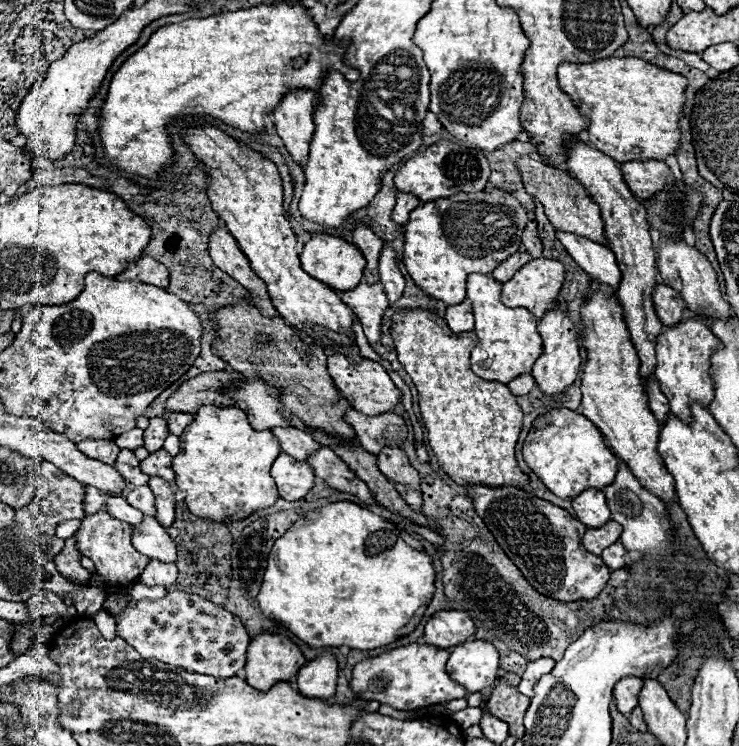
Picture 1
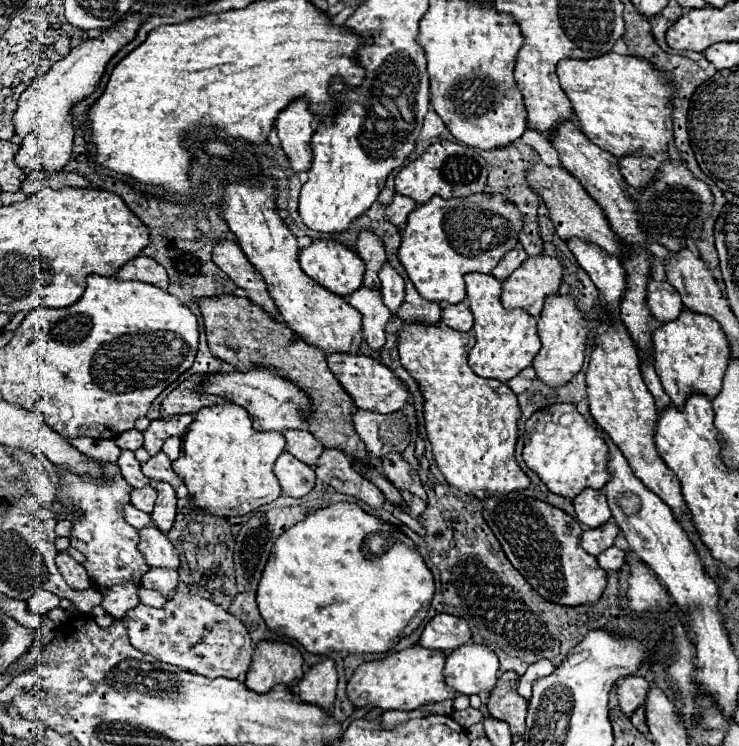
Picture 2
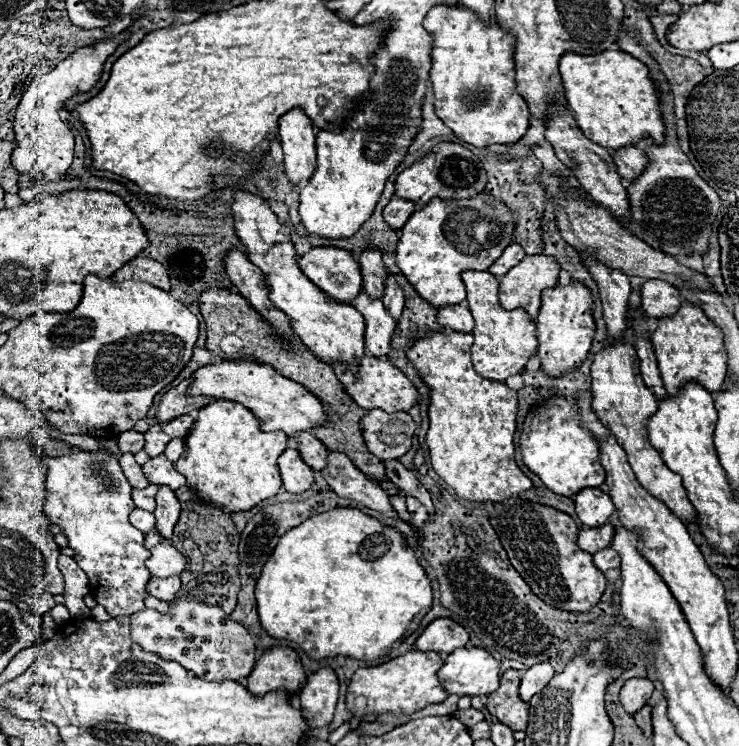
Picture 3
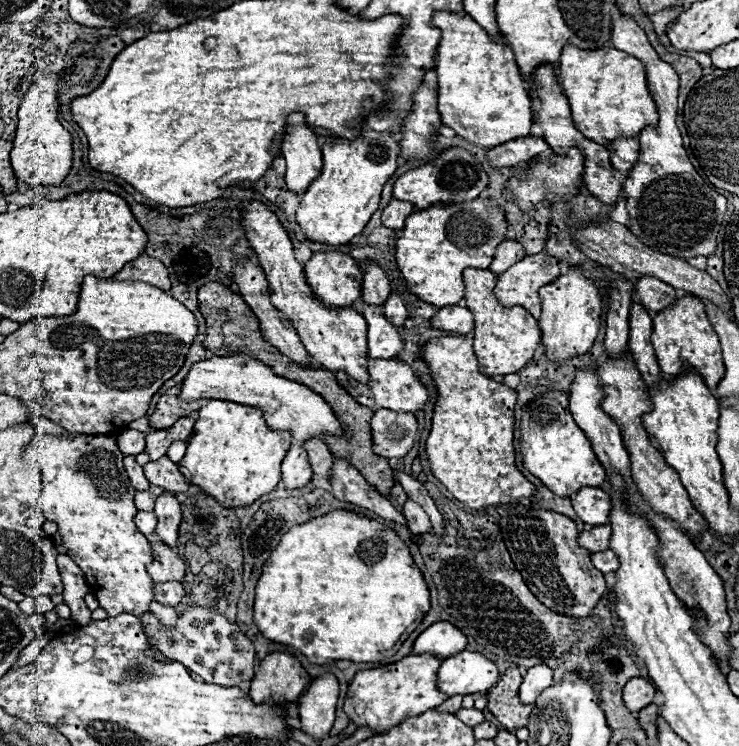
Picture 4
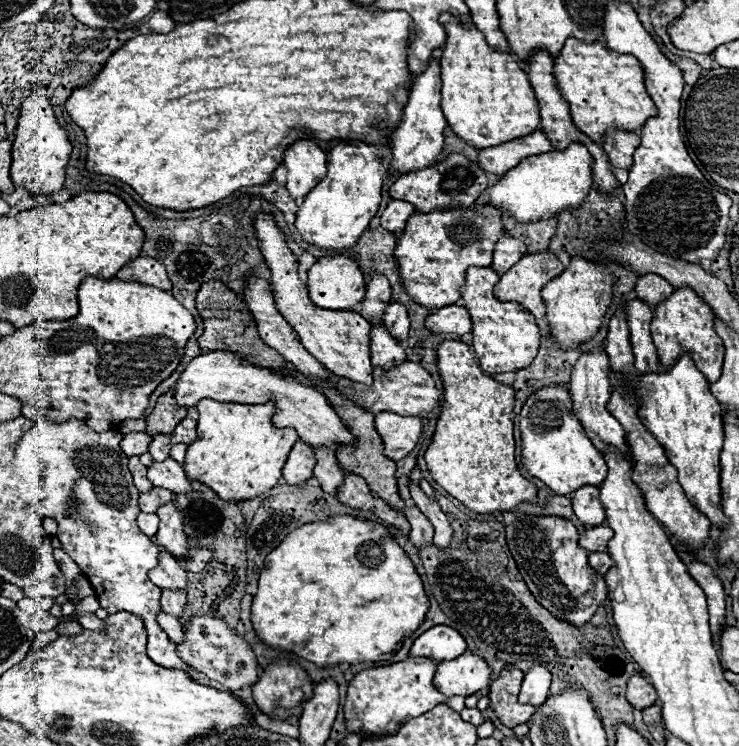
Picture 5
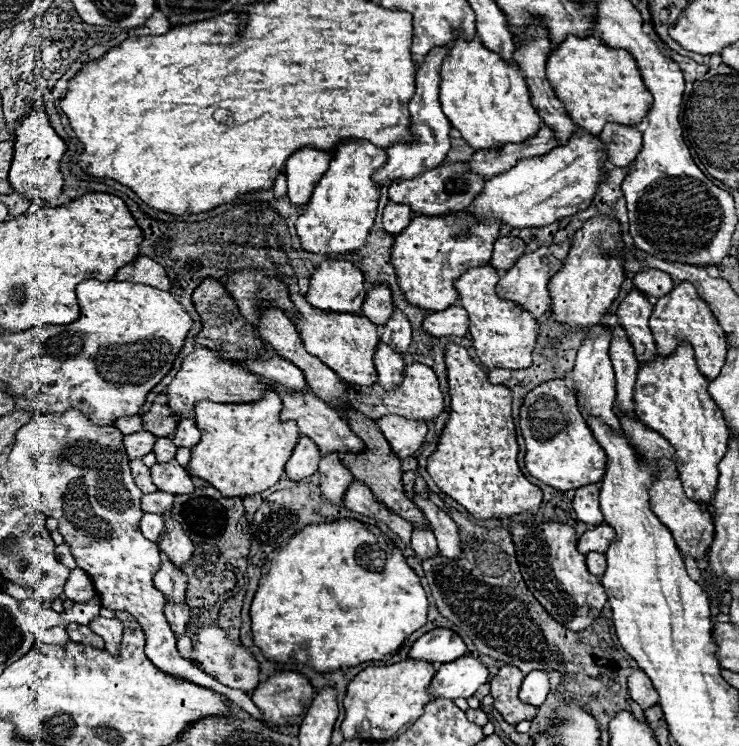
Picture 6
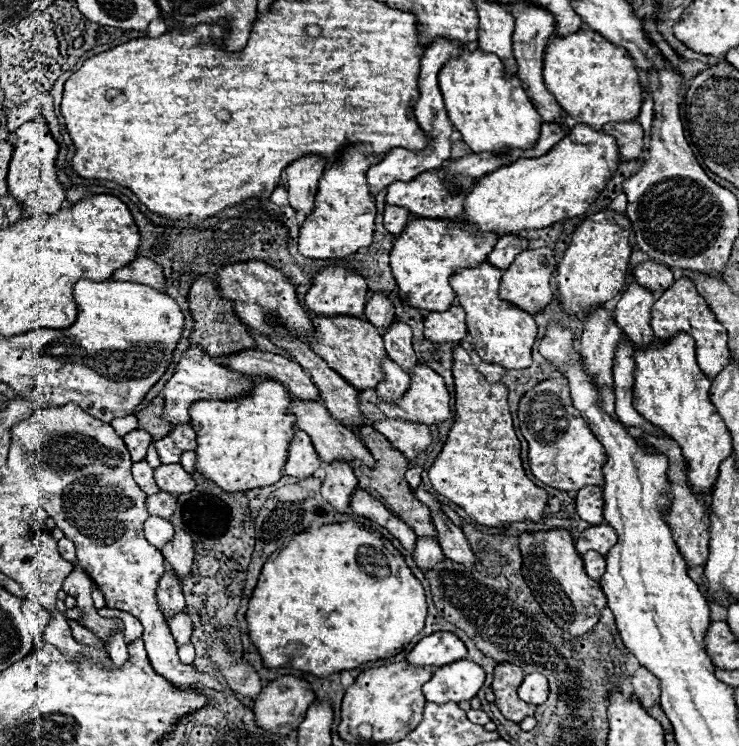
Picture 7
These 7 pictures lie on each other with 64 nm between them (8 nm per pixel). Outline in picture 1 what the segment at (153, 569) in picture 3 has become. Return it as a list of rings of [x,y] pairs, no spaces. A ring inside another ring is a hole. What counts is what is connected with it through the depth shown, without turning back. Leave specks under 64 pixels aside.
[[[144,516],[144,522],[132,528],[132,544],[148,558],[158,558],[158,562],[176,562],[176,544],[154,516]]]

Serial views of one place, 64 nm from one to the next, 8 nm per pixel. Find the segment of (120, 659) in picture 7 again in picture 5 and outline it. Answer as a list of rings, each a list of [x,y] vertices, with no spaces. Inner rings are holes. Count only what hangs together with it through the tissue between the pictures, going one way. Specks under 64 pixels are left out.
[[[86,614],[86,616],[82,616],[82,618],[80,618],[80,624],[82,624],[84,628],[88,628],[88,630],[94,630],[94,632],[104,632],[104,630],[106,630],[104,620],[96,618],[94,614]]]

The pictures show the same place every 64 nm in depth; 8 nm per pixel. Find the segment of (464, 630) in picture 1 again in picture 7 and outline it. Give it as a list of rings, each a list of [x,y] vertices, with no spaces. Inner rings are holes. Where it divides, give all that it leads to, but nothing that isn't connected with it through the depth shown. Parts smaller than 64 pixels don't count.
[[[436,632],[436,634],[422,638],[412,648],[406,660],[412,666],[440,668],[440,666],[452,664],[456,660],[464,660],[464,658],[466,658],[466,646],[458,636],[450,632]]]

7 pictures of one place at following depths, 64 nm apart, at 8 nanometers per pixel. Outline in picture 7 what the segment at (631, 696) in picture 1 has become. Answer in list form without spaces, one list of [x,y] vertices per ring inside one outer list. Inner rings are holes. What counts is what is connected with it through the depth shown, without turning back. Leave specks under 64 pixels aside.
[[[640,666],[636,670],[636,674],[632,676],[632,686],[634,686],[634,694],[640,698],[644,708],[650,708],[658,702],[660,698],[660,680],[648,672],[644,666]]]

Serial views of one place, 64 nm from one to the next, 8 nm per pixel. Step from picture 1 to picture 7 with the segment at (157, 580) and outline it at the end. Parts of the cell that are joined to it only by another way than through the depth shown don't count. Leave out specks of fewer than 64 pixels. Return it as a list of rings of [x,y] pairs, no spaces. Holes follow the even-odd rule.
[[[176,614],[168,620],[168,628],[174,636],[174,640],[178,642],[176,646],[184,646],[190,642],[190,636],[192,636],[192,622],[188,618],[188,614]]]

